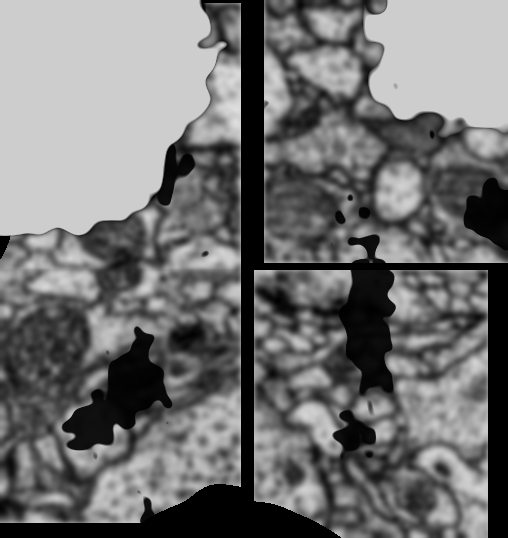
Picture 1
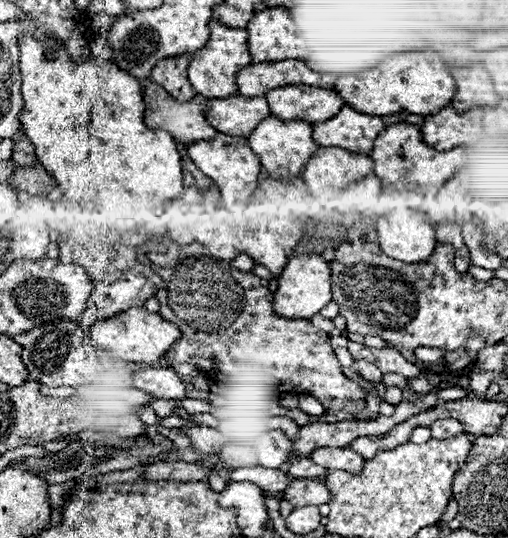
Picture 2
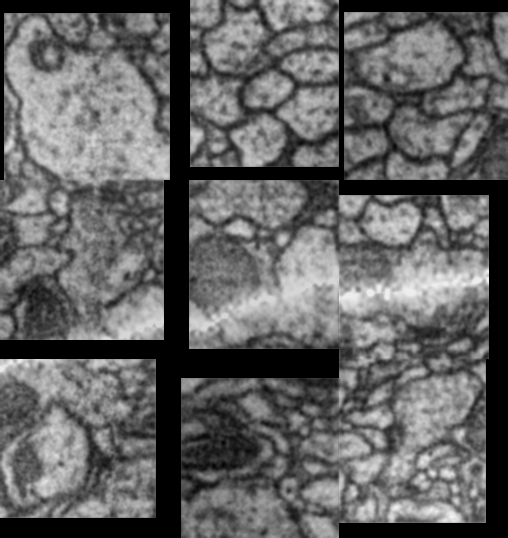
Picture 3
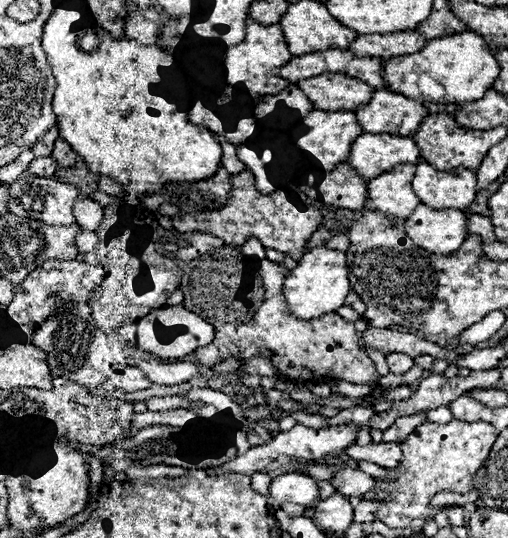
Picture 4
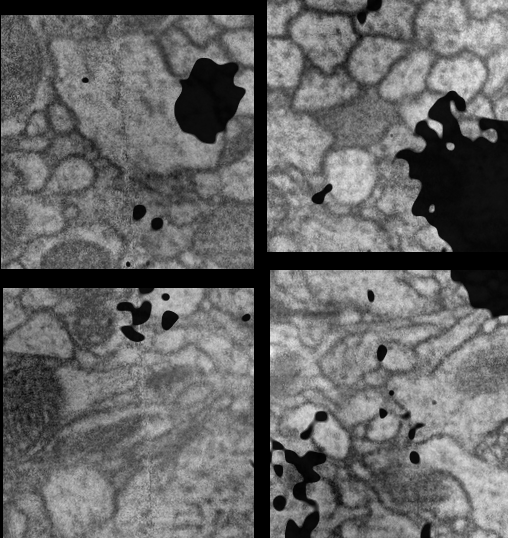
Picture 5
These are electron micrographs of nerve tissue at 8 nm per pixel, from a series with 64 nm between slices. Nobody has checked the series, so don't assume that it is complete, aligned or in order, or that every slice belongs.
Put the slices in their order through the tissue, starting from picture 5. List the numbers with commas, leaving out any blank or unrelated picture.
5, 1, 2, 4, 3

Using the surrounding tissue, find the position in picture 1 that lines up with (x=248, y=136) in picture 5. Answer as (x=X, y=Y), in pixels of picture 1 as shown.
(x=318, y=110)

